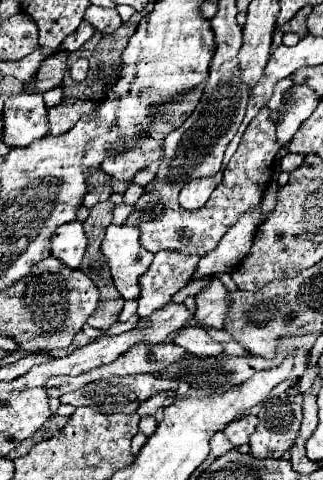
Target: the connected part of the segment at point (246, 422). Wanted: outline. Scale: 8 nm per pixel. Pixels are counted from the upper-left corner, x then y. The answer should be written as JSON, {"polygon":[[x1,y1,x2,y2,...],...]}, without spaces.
{"polygon":[[244,416,244,418,234,420,232,424,228,424,224,428,224,434,234,446,242,446,250,440,250,434,254,432,256,424,258,424,258,416]]}

